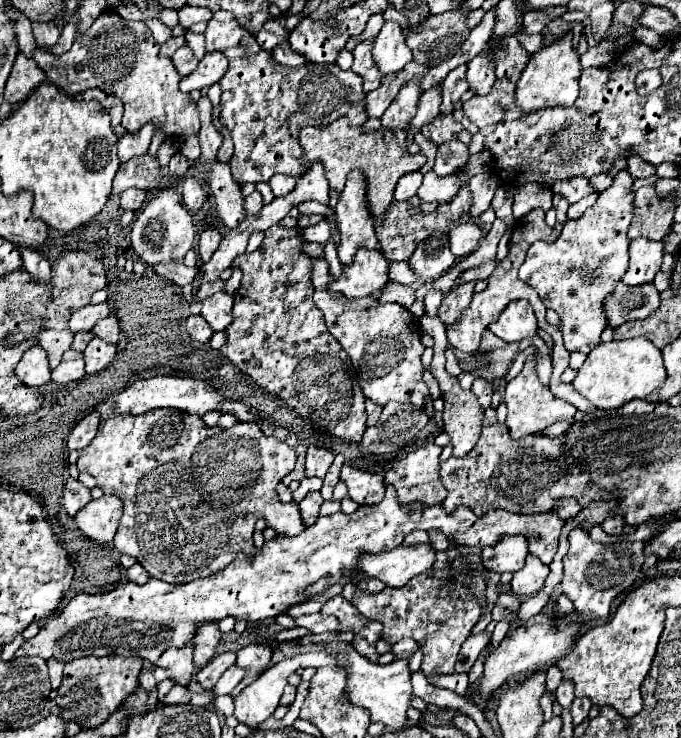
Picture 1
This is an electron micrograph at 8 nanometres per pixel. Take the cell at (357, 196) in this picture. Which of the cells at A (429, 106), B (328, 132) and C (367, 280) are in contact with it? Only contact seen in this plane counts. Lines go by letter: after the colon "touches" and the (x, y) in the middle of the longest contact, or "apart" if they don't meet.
A: apart
B: touches (366, 188)
C: touches (355, 253)

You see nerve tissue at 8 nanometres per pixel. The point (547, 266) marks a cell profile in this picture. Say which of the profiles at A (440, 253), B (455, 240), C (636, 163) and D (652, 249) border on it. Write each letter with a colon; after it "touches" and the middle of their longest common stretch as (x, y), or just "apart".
A: apart
B: apart
C: touches (629, 173)
D: touches (628, 262)

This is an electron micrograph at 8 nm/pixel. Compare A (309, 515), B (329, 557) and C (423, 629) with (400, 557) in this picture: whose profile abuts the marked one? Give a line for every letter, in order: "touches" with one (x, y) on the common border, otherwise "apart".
A: apart
B: touches (376, 553)
C: touches (408, 581)

